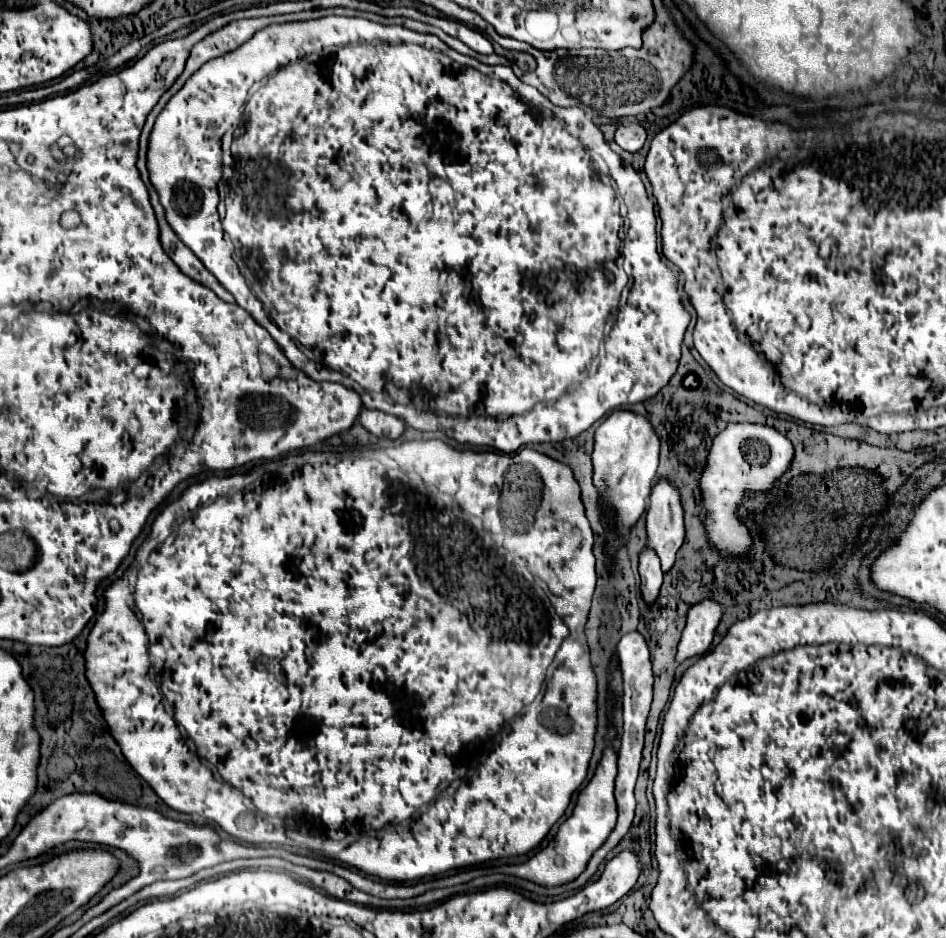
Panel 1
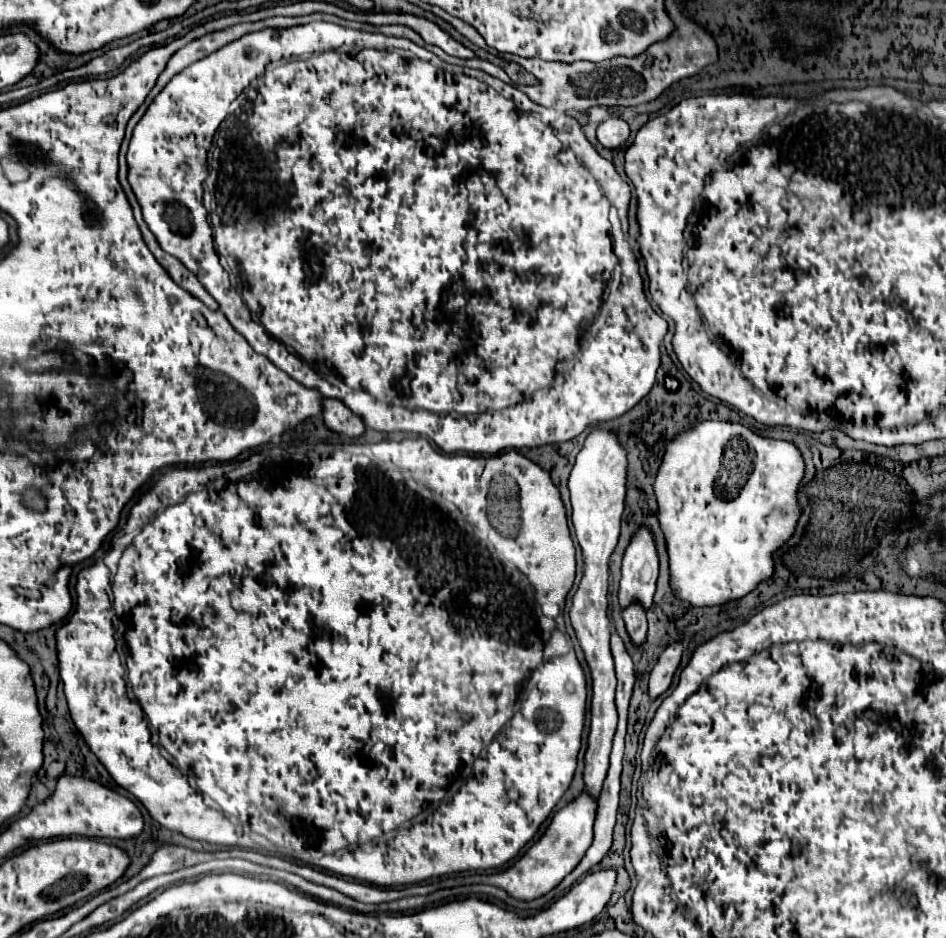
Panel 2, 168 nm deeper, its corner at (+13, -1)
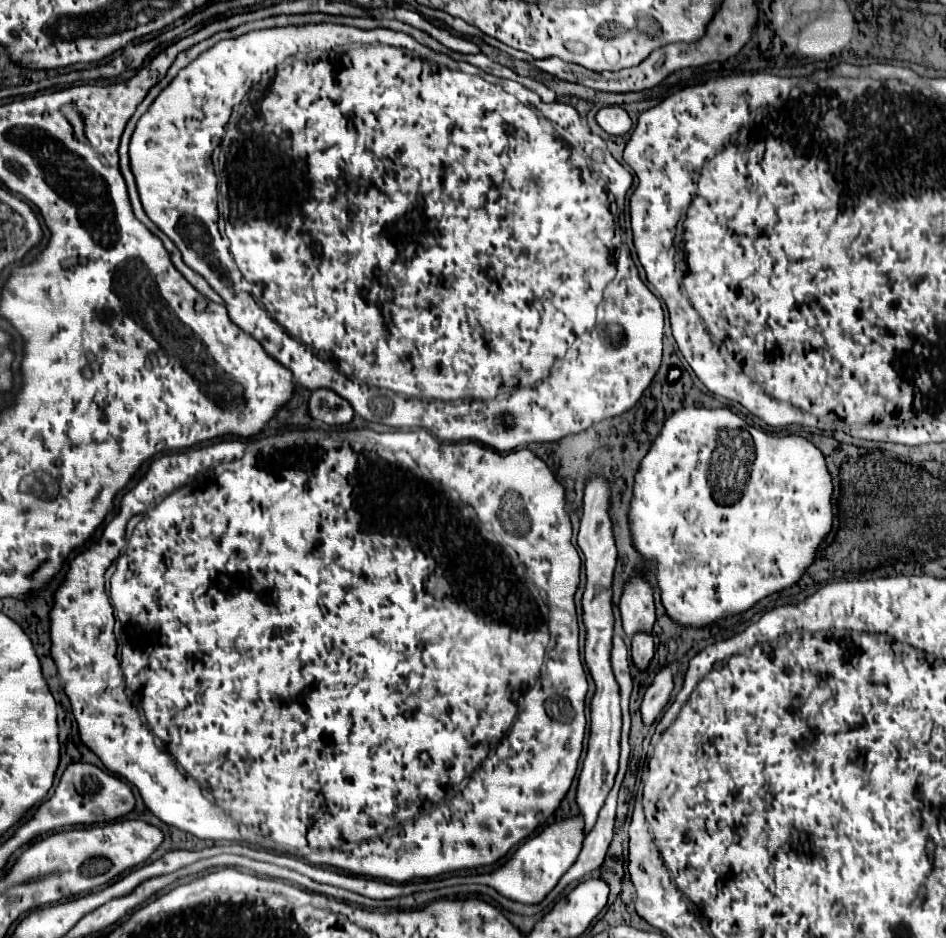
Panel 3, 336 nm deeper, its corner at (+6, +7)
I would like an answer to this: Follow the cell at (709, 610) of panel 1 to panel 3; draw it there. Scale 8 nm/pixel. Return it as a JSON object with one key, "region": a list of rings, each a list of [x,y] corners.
{"region":[[[663,668],[655,676],[653,684],[647,688],[641,704],[641,718],[645,726],[651,726],[657,720],[657,716],[663,712],[663,708],[669,702],[671,690],[673,690],[673,674],[669,668]]]}

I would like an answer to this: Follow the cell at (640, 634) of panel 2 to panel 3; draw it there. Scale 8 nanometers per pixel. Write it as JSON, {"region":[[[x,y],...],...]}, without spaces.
{"region":[[[635,634],[631,642],[631,662],[637,670],[647,670],[649,662],[653,658],[653,638],[651,634]]]}

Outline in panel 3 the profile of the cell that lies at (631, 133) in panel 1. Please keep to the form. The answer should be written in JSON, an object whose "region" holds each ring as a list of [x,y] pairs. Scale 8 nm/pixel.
{"region":[[[603,106],[597,112],[595,120],[607,134],[615,134],[615,136],[625,134],[631,128],[631,118],[621,106]]]}

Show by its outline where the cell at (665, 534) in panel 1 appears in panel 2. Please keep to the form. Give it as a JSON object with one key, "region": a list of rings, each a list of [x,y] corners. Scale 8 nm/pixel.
{"region":[[[642,524],[634,532],[624,560],[622,560],[622,580],[620,580],[620,606],[626,608],[632,600],[638,600],[648,610],[656,590],[658,578],[658,550],[654,532]]]}

